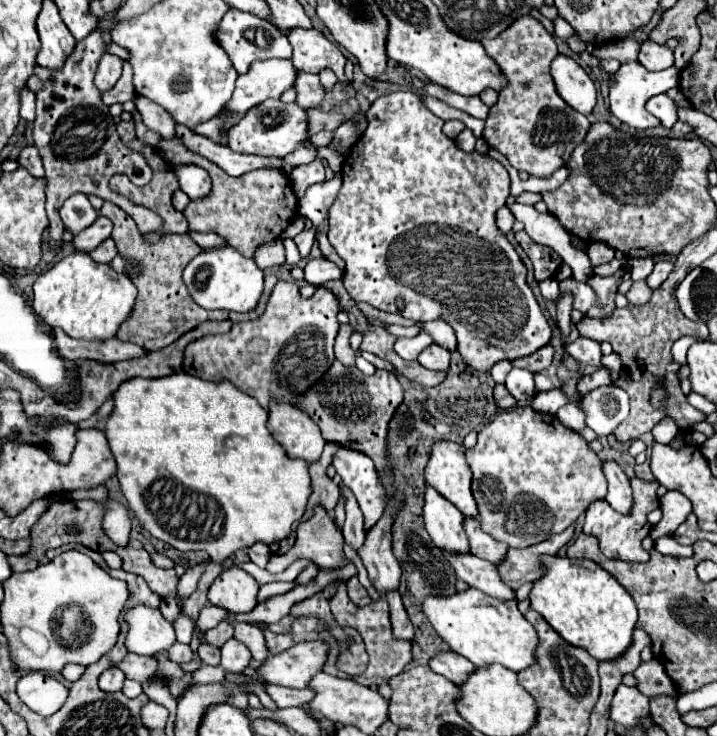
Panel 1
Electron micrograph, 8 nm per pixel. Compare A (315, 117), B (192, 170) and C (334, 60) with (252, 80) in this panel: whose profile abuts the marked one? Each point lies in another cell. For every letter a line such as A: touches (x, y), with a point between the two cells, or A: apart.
A: apart
B: apart
C: touches (294, 65)

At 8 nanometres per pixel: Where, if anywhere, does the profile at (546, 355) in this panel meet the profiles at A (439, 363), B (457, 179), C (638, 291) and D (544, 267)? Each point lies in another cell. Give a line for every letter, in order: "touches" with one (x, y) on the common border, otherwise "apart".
A: apart
B: touches (531, 353)
C: apart
D: apart

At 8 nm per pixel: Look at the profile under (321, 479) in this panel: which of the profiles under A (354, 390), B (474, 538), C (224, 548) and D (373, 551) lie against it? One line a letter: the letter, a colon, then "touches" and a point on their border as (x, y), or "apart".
A: touches (335, 441)
B: apart
C: touches (310, 480)
D: apart

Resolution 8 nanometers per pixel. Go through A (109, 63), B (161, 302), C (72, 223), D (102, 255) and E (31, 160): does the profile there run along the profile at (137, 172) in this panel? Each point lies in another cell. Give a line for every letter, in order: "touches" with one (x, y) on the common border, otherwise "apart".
A: touches (95, 72)
B: touches (125, 213)
C: touches (63, 203)
D: apart
E: touches (41, 159)

